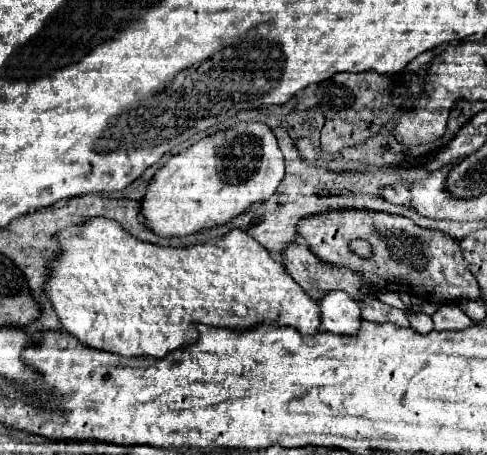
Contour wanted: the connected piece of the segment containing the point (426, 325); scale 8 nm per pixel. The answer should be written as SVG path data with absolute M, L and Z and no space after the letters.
M407 312L407 318L409 318L409 322L411 322L411 328L413 330L417 330L417 332L421 332L421 334L427 334L427 332L431 332L433 330L433 320L431 320L431 316L429 314L425 314L425 312Z

